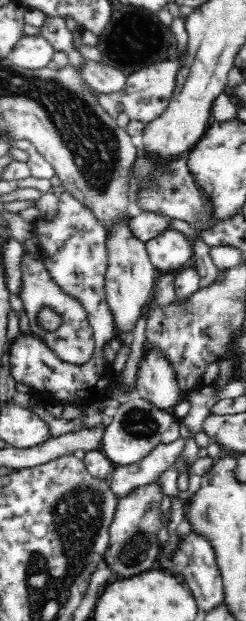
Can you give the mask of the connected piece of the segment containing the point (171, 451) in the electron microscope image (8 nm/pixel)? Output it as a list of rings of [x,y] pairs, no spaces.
[[[180,437],[170,444],[158,444],[148,456],[134,464],[116,466],[109,477],[112,492],[120,499],[140,486],[159,482],[161,474],[176,462],[184,448],[185,439]]]

